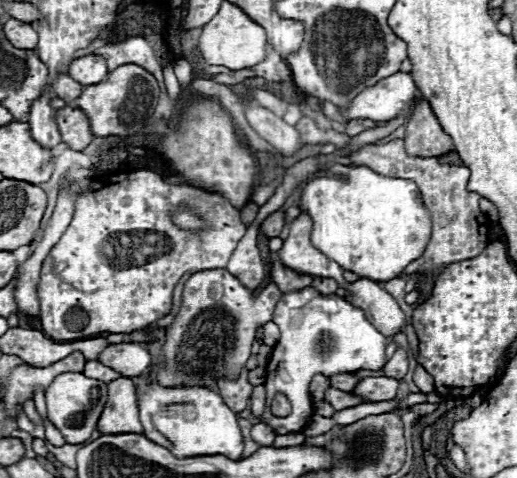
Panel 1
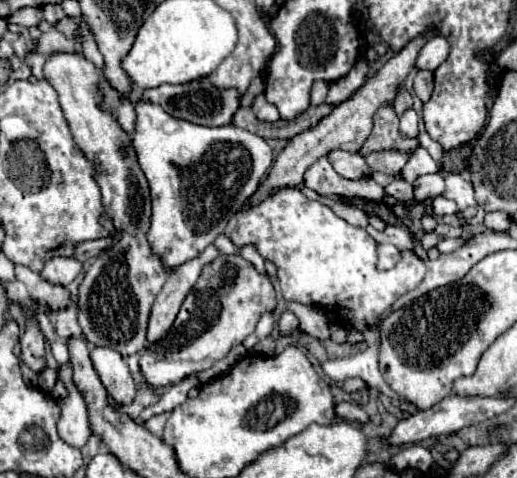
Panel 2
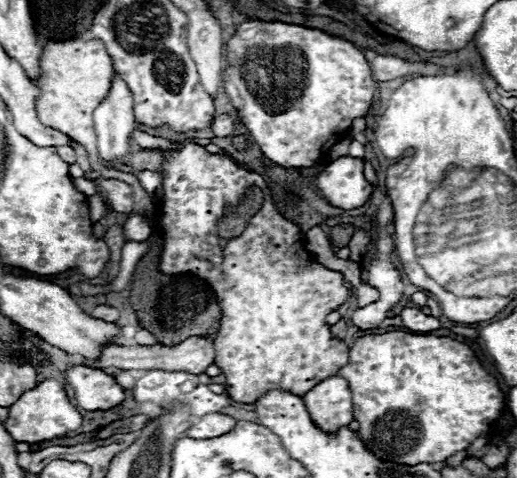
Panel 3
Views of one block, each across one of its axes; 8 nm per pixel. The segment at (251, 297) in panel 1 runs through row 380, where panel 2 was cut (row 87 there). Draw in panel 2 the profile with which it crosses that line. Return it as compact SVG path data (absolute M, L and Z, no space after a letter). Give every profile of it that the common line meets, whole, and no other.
M208 78L198 80L198 82L178 84L178 86L162 84L158 88L144 90L140 94L140 100L152 102L152 104L160 104L170 116L188 120L192 124L202 124L202 126L226 126L226 124L230 124L234 112L240 106L240 100L238 100L238 92L236 90L220 90L214 84L210 84Z

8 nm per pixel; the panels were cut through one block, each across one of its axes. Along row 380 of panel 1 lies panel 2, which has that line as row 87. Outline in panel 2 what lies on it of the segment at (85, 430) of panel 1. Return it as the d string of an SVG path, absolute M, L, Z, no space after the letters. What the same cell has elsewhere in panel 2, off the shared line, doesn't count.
M54 52L44 64L44 78L58 92L76 146L94 164L94 180L102 192L102 206L114 228L118 228L118 240L90 264L78 286L78 324L92 346L106 346L128 358L146 348L150 308L168 274L160 256L154 254L146 240L150 228L148 182L138 166L132 136L102 108L100 70L80 52Z

